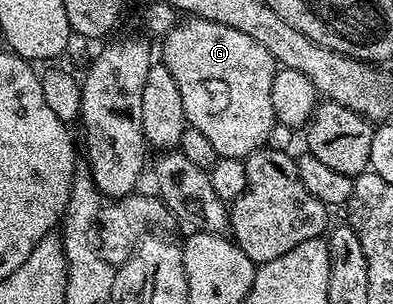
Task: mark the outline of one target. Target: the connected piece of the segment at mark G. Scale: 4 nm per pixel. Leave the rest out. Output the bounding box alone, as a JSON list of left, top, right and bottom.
[160,17,279,160]

